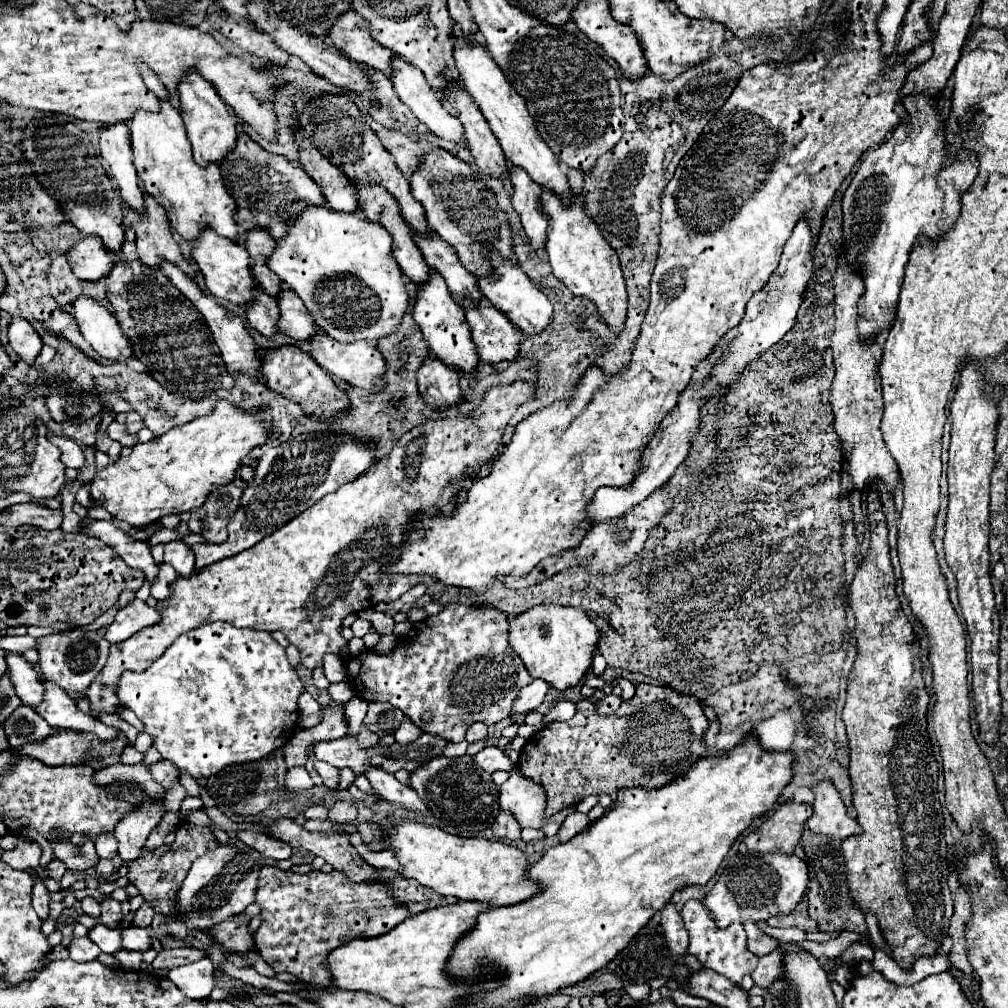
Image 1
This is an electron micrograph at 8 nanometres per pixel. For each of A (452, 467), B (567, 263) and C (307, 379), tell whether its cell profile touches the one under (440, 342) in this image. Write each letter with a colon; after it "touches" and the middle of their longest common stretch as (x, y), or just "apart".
A: apart
B: apart
C: apart

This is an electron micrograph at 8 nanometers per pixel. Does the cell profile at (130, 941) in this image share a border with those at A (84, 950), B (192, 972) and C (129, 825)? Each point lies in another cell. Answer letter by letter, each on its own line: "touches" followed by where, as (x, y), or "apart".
A: apart
B: apart
C: apart

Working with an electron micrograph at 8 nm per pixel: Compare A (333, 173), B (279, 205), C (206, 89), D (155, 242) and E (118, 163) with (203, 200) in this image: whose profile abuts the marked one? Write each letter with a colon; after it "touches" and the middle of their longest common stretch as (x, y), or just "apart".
A: apart
B: touches (233, 197)
C: touches (191, 144)
D: touches (162, 208)
E: touches (134, 166)

